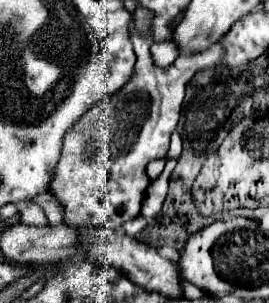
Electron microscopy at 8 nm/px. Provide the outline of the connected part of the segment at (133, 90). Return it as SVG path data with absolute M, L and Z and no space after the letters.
M132 18L128 34L138 56L134 76L116 94L106 96L86 110L80 122L64 136L50 192L62 204L64 222L68 226L108 226L120 230L122 222L134 220L140 214L144 190L150 184L146 164L156 158L166 158L168 154L170 136L180 118L186 82L196 70L214 66L224 56L220 44L212 44L196 56L180 54L174 66L160 68L152 60L150 44L136 34Z

